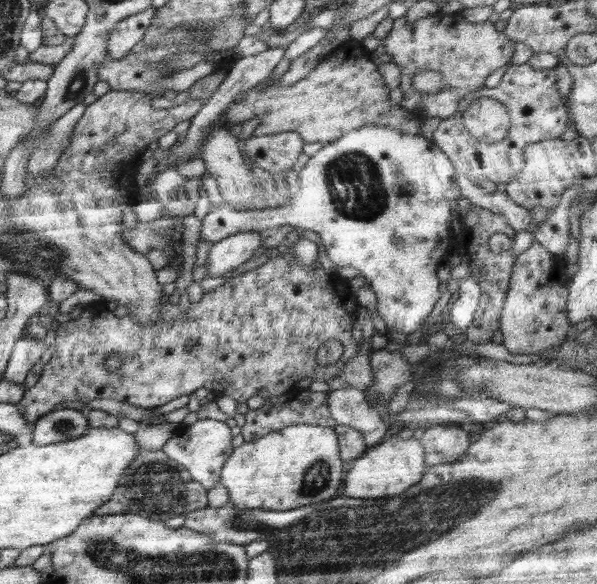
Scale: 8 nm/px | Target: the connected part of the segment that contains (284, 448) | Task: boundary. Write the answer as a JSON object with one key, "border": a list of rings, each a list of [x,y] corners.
{"border":[[[290,425],[233,449],[221,469],[220,483],[226,487],[230,503],[239,512],[242,509],[286,511],[334,498],[343,485],[347,463],[340,459],[338,437],[334,429],[318,425]]]}

